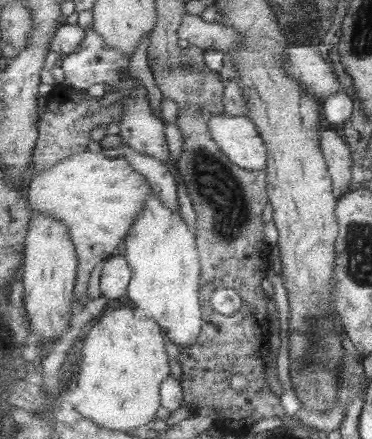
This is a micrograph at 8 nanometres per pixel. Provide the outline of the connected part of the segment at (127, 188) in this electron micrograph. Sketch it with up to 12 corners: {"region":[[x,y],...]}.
{"region":[[86,150],[32,168],[29,205],[68,228],[75,299],[116,255],[153,187]]}

